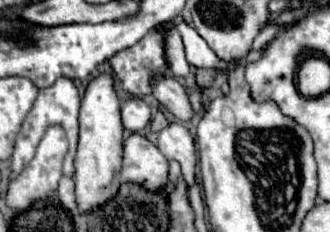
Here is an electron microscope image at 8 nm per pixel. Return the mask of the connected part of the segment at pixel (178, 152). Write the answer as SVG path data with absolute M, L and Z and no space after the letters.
M171 123L169 127L165 127L159 133L159 143L157 143L159 151L167 157L167 159L175 159L181 165L183 171L183 179L187 183L187 187L191 187L195 183L195 145L193 145L193 137L191 133L185 129L185 125L181 123Z

